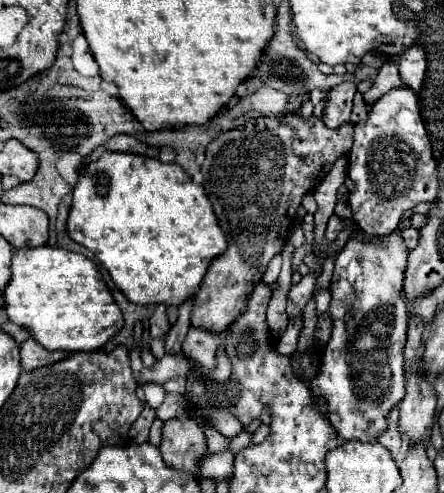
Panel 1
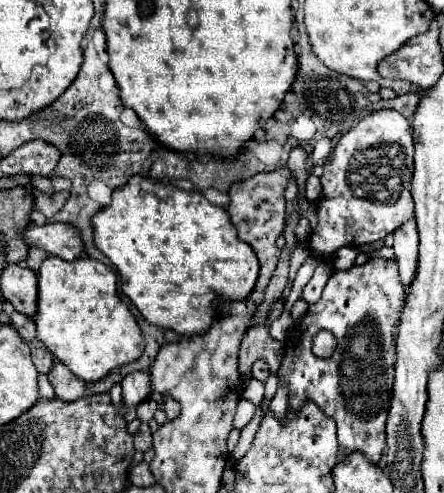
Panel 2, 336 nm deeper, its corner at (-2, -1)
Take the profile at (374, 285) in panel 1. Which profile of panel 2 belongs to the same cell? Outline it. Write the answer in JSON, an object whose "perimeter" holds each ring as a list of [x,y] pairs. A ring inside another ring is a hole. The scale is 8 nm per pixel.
{"perimeter":[[[370,258],[366,264],[354,264],[348,270],[336,270],[322,298],[308,306],[308,312],[302,320],[296,322],[296,328],[290,328],[290,334],[284,342],[284,360],[278,368],[280,380],[286,380],[290,386],[288,404],[292,410],[298,410],[304,400],[312,400],[326,416],[334,418],[337,426],[338,454],[342,460],[350,452],[358,450],[370,462],[378,462],[382,450],[386,446],[386,416],[392,402],[392,386],[394,386],[394,362],[396,362],[396,334],[404,308],[404,288],[398,280],[398,266],[394,260],[386,258]],[[328,330],[338,338],[338,348],[328,360],[314,356],[312,338],[320,332]]]}

